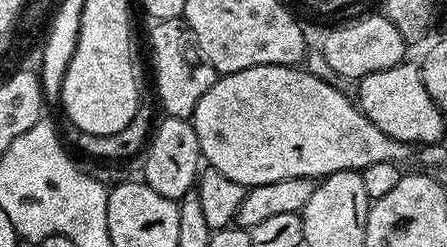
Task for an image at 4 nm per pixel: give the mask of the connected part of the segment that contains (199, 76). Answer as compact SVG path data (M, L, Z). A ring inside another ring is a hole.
M174 19L171 21L153 21L151 27L153 30L149 33L149 45L153 48L153 81L157 84L156 100L165 108L164 112L171 117L192 118L195 107L199 103L199 99L203 99L203 95L207 95L207 91L211 91L211 87L218 79L218 71L215 67L211 67L209 62L204 59L196 59L192 61L189 58L189 49L185 46L185 37L187 41L187 26L184 20Z

